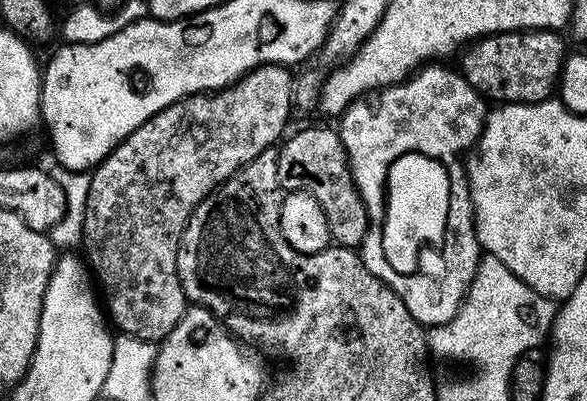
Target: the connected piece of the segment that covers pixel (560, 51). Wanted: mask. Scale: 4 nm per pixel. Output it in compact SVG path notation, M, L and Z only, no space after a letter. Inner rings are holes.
M532 28L481 37L461 53L461 74L490 102L535 104L549 100L555 95L558 82L562 79L562 67L568 55L568 47L558 36L561 35L554 30Z

